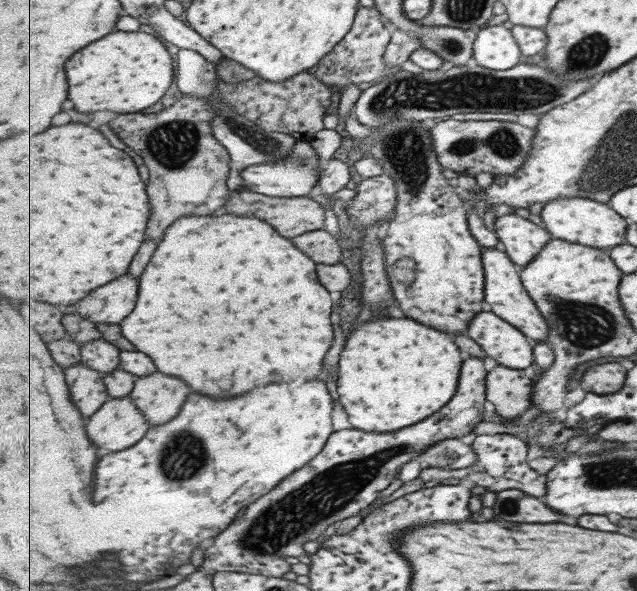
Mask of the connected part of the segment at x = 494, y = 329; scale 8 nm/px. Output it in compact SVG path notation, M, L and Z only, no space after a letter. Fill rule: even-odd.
M483 311L471 320L470 338L483 347L498 365L525 370L535 361L534 345L528 336L493 311Z

